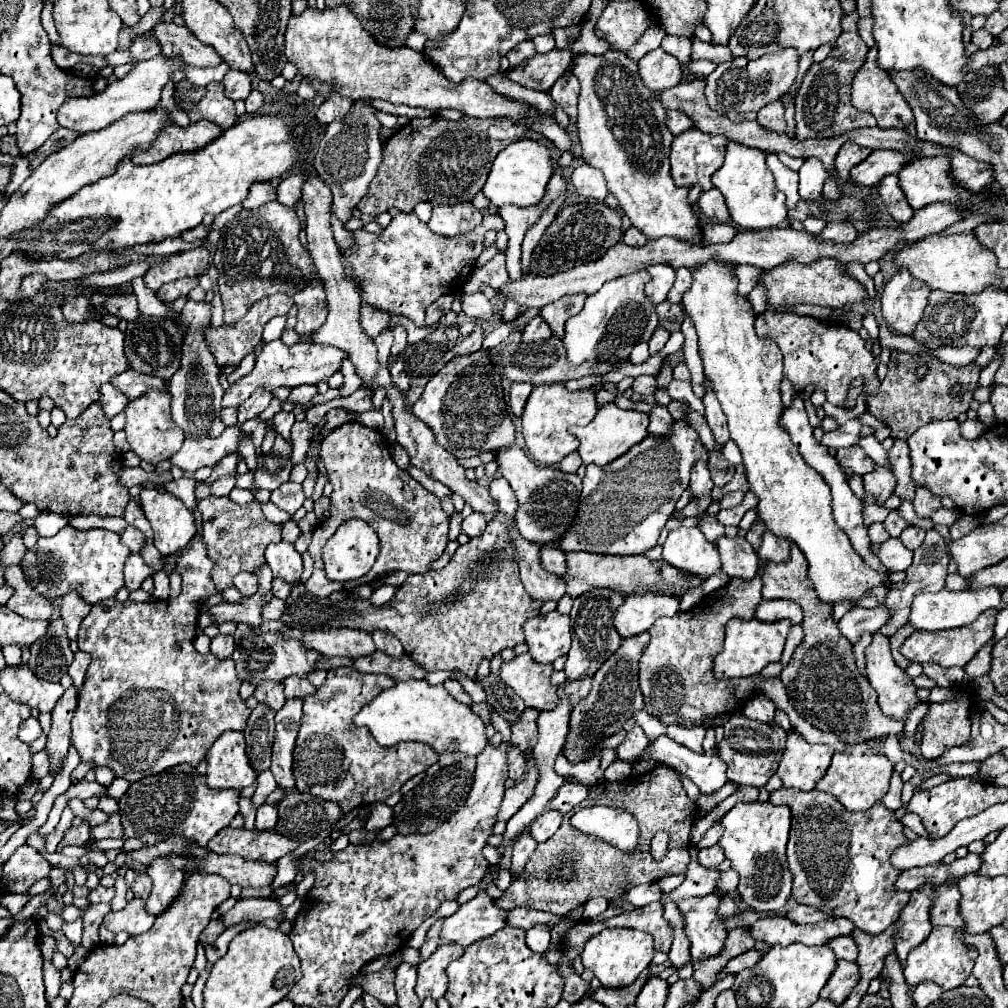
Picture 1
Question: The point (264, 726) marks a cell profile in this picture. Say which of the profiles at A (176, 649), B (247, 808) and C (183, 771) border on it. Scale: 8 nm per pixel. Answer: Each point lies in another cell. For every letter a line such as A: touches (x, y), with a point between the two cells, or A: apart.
A: touches (246, 720)
B: apart
C: apart

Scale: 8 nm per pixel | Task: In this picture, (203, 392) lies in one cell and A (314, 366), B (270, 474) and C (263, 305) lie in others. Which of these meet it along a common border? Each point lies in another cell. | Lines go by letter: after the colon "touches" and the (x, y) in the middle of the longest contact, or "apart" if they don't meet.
A: touches (222, 398)
B: apart
C: touches (208, 346)

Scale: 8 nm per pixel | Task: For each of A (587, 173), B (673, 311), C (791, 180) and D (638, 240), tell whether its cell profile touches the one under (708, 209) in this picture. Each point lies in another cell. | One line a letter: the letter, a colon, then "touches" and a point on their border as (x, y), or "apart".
A: apart
B: apart
C: apart
D: apart

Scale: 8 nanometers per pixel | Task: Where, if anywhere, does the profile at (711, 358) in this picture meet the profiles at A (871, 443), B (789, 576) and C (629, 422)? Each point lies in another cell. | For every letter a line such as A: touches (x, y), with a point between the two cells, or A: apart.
A: apart
B: touches (809, 575)
C: apart

